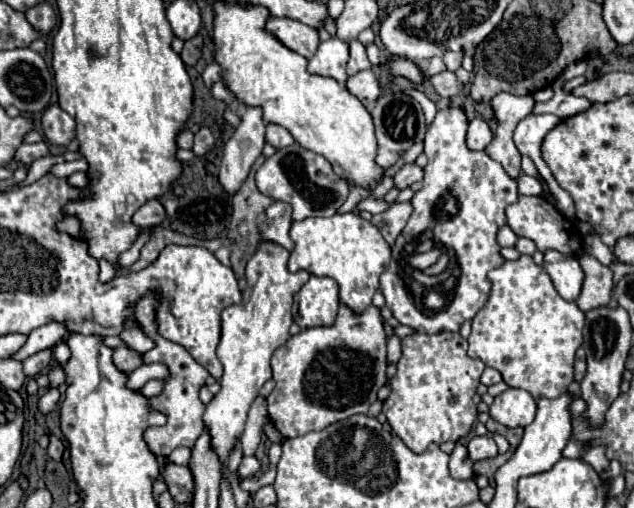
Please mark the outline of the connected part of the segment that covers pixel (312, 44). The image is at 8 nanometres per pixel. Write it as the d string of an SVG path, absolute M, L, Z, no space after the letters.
M271 18L267 22L267 32L273 34L283 46L305 56L307 60L317 52L319 36L317 30L289 18Z

